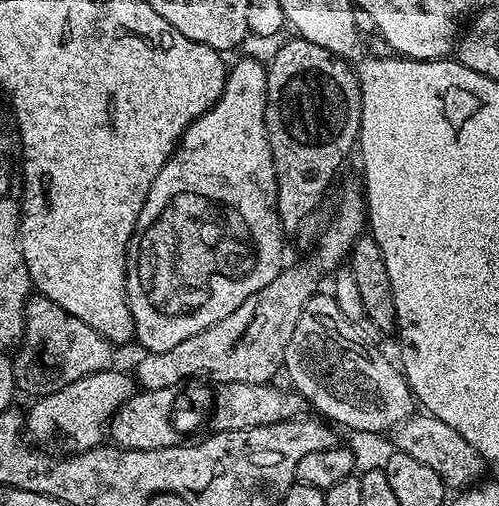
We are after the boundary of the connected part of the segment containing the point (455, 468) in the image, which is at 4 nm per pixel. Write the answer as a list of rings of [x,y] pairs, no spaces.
[[[414,413],[395,428],[391,438],[394,443],[392,446],[396,450],[407,453],[407,457],[415,457],[415,461],[423,461],[423,465],[435,469],[435,473],[439,473],[439,477],[445,482],[446,488],[465,489],[482,478],[481,454],[471,449],[471,445],[467,445],[467,441],[463,441],[463,437],[459,437],[459,433],[451,429],[451,425],[439,421],[439,417],[428,413]]]

